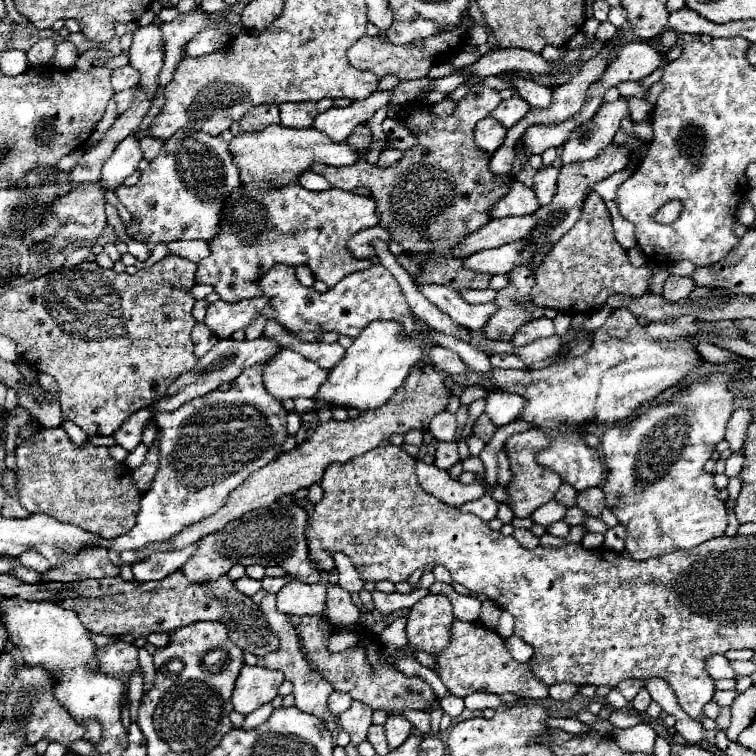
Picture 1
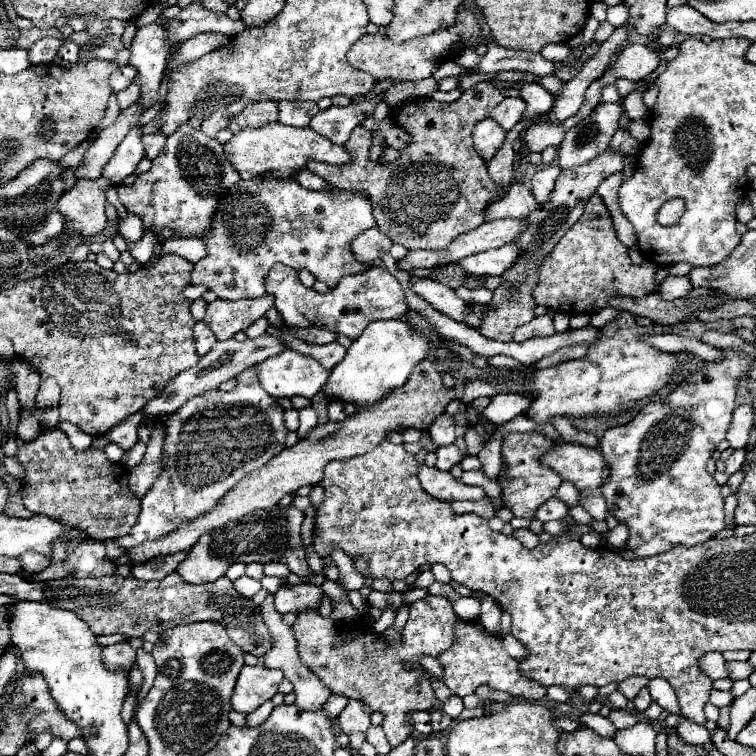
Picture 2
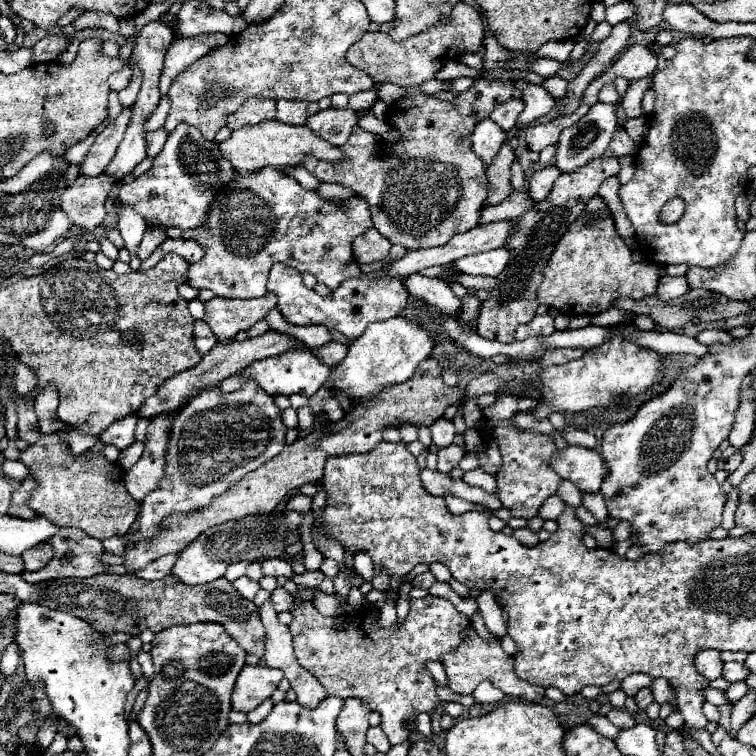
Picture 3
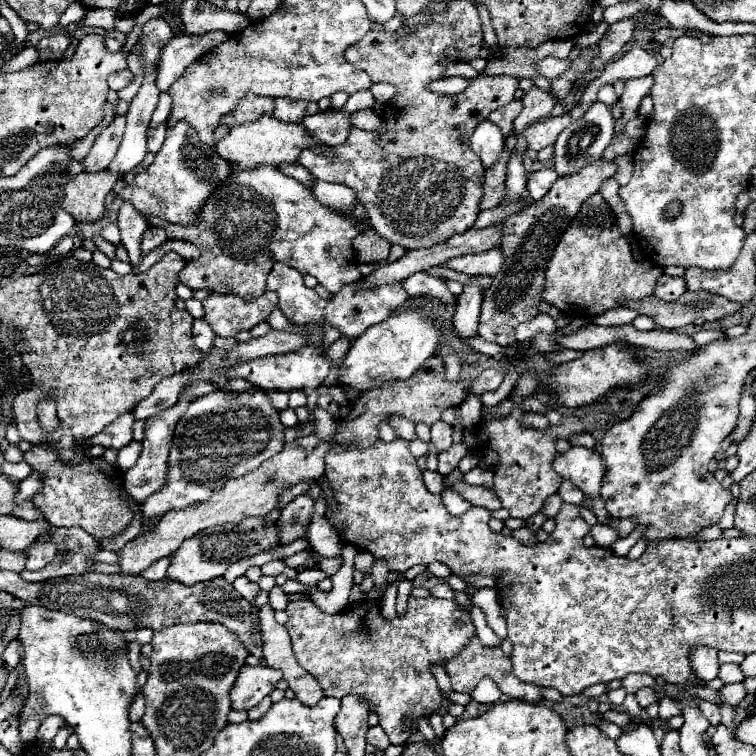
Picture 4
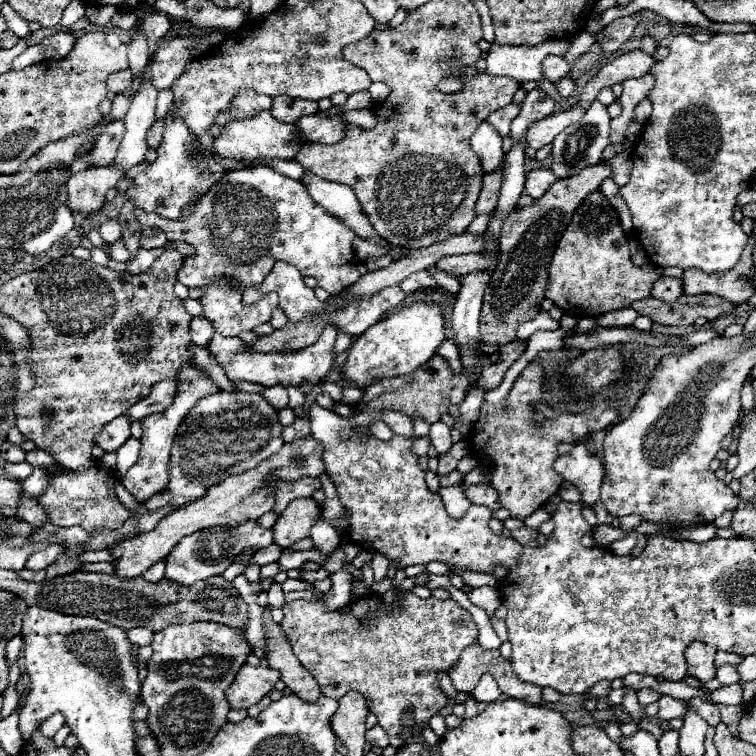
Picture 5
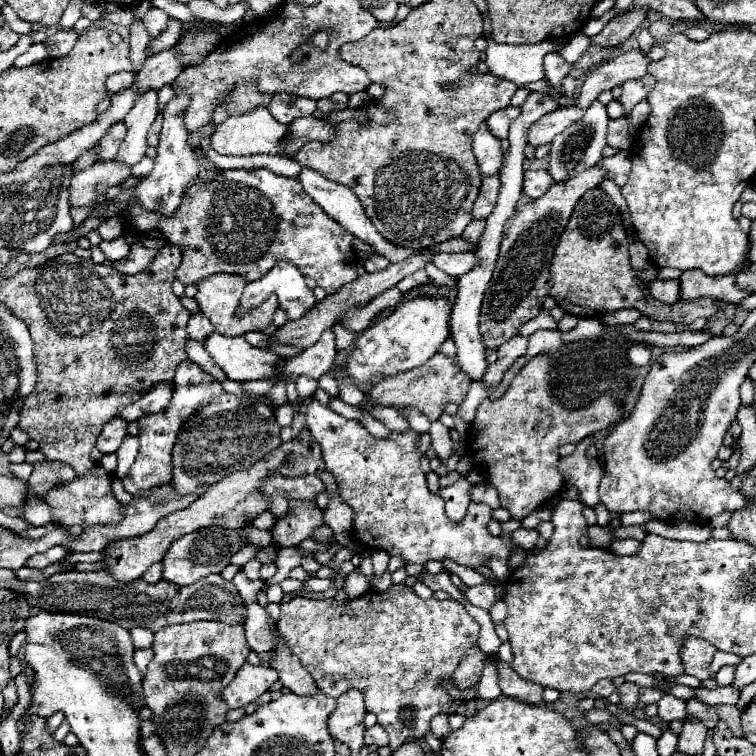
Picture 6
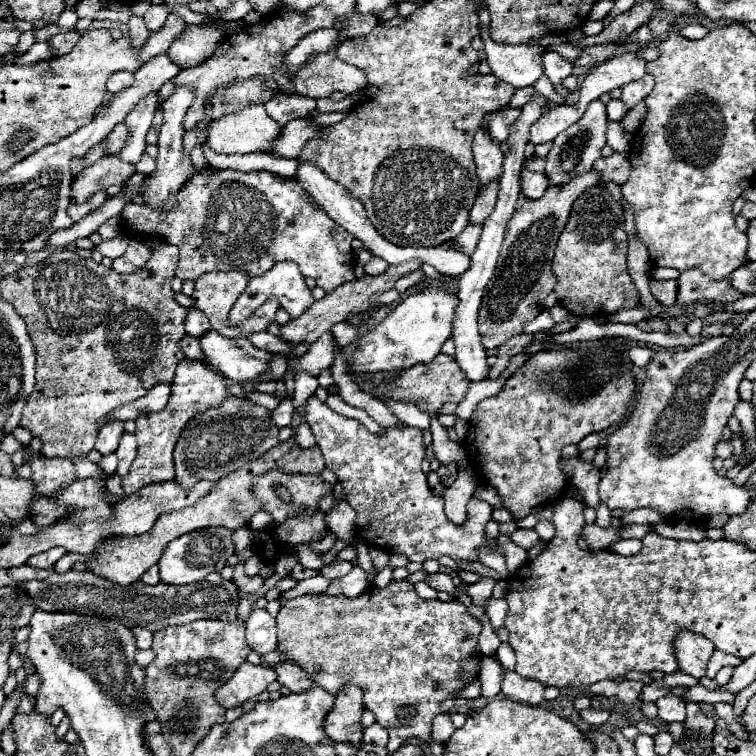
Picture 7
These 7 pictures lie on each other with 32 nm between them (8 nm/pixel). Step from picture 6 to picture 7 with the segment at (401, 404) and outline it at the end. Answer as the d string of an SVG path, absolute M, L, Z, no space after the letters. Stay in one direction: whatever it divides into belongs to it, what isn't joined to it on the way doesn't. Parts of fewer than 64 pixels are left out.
M438 354L432 362L428 364L418 364L406 372L400 372L398 378L388 380L388 382L380 382L372 396L378 400L394 400L394 402L410 402L410 404L424 404L424 410L430 418L436 418L440 414L440 408L446 402L462 402L466 392L468 392L468 378L464 376L464 372L460 370L460 366L456 364L454 358L446 356L446 354Z

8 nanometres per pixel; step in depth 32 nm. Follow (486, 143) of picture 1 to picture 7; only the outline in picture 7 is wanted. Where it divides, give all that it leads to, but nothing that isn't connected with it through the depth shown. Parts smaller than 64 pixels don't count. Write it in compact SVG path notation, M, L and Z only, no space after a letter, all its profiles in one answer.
M480 128L476 132L474 142L472 142L472 152L474 152L476 170L478 170L478 178L480 178L482 186L488 184L488 180L500 178L504 154L500 150L500 144L496 140L492 140L488 130Z

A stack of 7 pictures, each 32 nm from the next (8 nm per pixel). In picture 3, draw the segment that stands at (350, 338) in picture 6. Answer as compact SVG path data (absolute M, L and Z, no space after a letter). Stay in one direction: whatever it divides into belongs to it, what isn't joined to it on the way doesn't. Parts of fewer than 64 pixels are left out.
M330 342L330 344L320 346L320 348L314 348L314 350L316 350L316 356L318 356L320 360L324 360L326 366L332 368L332 366L340 364L340 360L346 356L348 346L340 344L340 342Z

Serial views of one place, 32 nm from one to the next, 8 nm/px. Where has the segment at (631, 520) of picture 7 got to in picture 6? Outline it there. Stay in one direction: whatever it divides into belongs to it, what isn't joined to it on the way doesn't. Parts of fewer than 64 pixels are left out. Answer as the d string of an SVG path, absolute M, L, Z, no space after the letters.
M630 512L630 514L622 514L620 516L620 524L622 526L640 526L640 524L644 524L648 520L652 520L652 518L646 512Z

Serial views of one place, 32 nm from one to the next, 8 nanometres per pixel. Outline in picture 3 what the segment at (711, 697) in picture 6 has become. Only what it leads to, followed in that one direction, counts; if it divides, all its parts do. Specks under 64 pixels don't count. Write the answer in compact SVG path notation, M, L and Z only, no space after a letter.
M745 681L734 682L734 684L726 690L726 694L728 694L728 698L730 698L730 704L734 704L736 700L740 700L746 692L748 692L748 686L746 686Z

